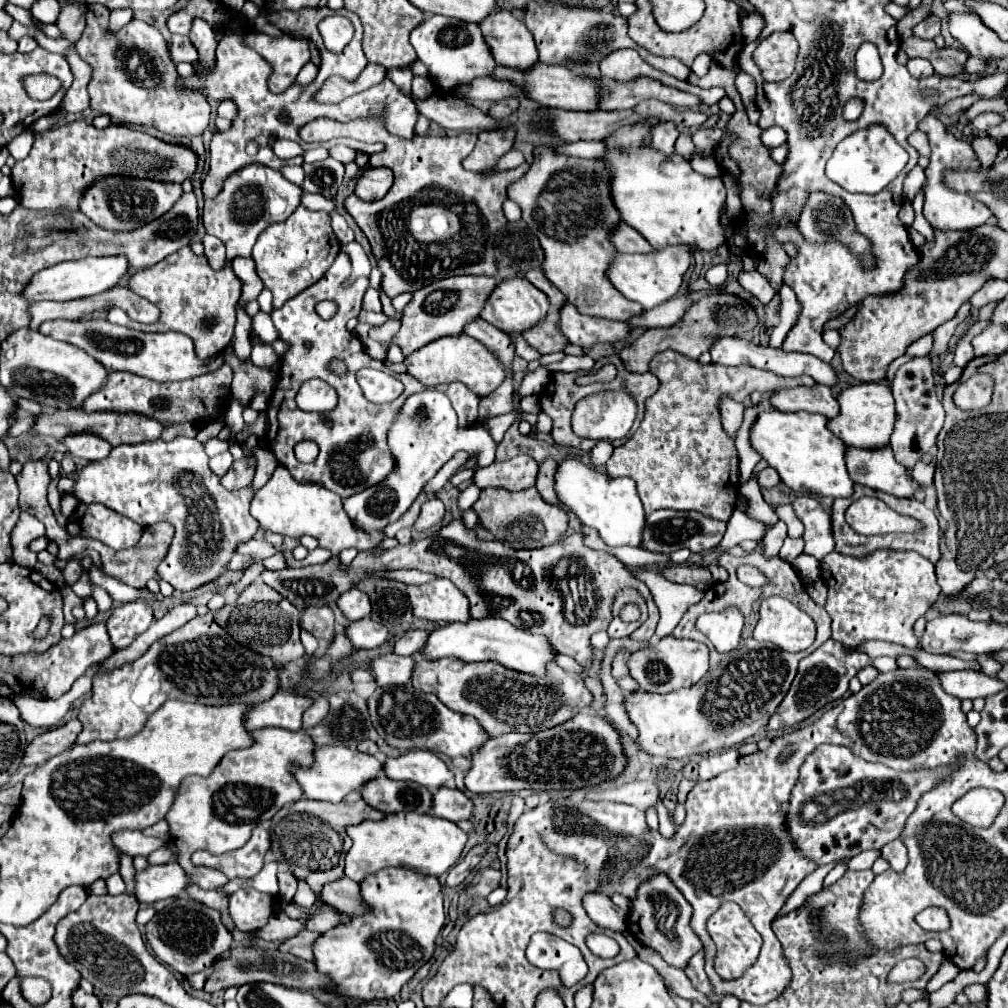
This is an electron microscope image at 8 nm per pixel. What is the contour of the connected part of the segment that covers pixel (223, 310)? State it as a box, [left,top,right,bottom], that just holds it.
[107,247,241,359]

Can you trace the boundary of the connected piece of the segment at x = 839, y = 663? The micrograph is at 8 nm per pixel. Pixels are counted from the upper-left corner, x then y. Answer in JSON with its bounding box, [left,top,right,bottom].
[767,639,869,731]

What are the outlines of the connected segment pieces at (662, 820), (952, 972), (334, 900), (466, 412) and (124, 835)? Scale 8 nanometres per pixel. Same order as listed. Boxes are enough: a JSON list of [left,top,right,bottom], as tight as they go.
[[657,803,675,839],[927,961,959,993],[321,877,365,913],[437,381,479,427],[111,829,165,855]]

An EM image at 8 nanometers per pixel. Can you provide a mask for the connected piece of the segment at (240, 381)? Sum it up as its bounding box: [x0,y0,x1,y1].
[223,351,277,407]

